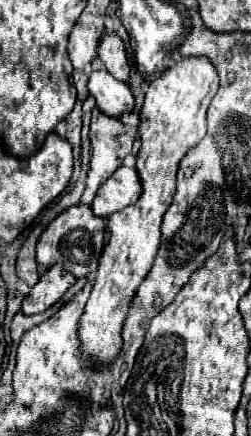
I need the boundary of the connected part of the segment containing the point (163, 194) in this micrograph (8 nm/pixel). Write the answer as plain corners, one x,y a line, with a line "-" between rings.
187,57
183,63
169,67
161,77
153,79
139,113
141,149
137,153
137,173
143,193
137,203
105,219
109,241
99,259
97,279
85,311
79,321
81,357
91,359
97,367
107,367
121,351
121,329
137,287
147,277
157,251
161,247
161,221
175,197
175,181
179,163
189,149
205,137
205,111
219,89
219,77
207,57

